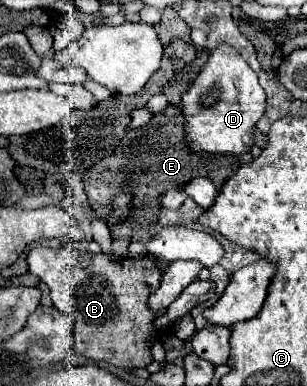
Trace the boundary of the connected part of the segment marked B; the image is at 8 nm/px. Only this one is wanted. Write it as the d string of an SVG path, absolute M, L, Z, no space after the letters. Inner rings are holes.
M70 245L49 249L33 247L27 255L29 271L47 287L53 305L73 315L73 351L93 361L107 361L119 369L147 367L153 357L147 339L155 315L147 309L147 297L159 287L161 271L151 257L111 261L103 253L87 255L93 259L89 269L77 267L78 252Z

